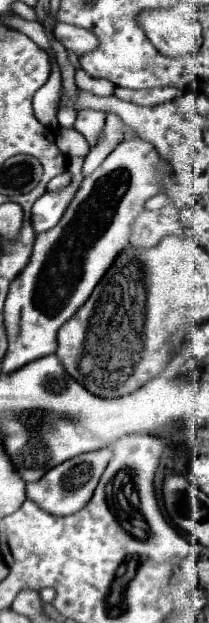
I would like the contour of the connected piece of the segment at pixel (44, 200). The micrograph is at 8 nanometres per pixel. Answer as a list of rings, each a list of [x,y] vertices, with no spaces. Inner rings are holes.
[[[71,157],[69,159],[68,170],[72,174],[72,180],[68,186],[60,188],[60,190],[54,190],[54,192],[44,192],[32,206],[32,224],[34,224],[34,230],[40,234],[40,232],[46,232],[50,230],[52,226],[58,224],[58,220],[62,218],[66,206],[70,204],[70,200],[74,198],[74,194],[78,192],[80,184],[84,177],[82,175],[82,167],[84,158]]]

